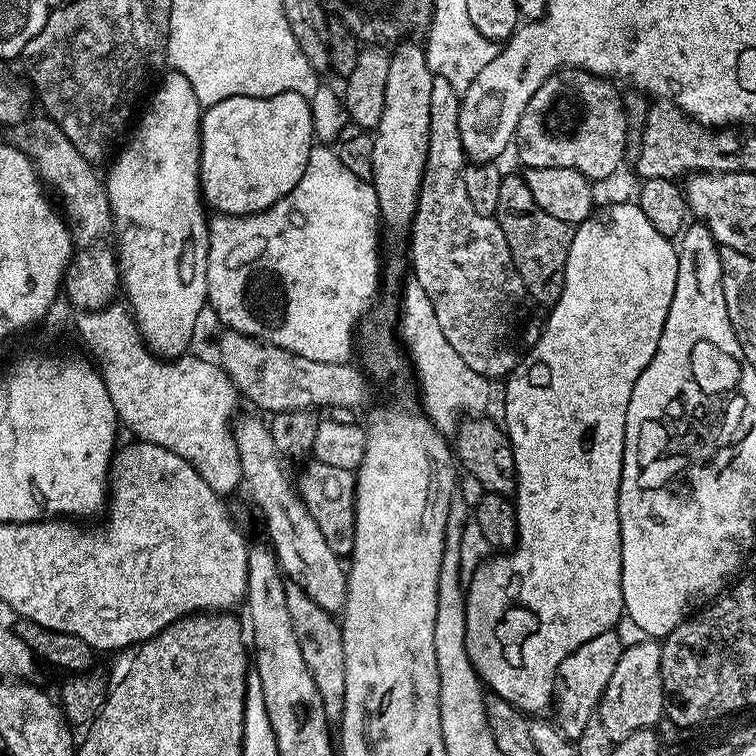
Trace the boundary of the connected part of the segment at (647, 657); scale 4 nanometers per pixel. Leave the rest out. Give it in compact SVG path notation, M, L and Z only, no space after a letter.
M641 639L641 644L629 643L614 666L614 674L600 700L598 718L606 734L615 742L630 738L634 730L655 729L664 716L664 687L662 686L662 654L655 639Z

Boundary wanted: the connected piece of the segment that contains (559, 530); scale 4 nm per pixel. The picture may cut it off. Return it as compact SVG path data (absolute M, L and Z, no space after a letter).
M639 203L626 205L606 205L597 207L592 215L587 216L582 223L575 225L572 233L572 241L570 242L570 254L566 258L566 266L564 267L564 285L562 286L562 294L558 298L558 302L551 305L548 321L543 321L540 337L536 345L529 347L523 355L519 357L518 363L511 372L508 373L504 384L504 420L503 427L508 433L508 441L514 450L514 466L516 467L516 491L514 493L514 503L516 505L516 517L518 518L518 534L516 535L515 548L505 551L503 554L489 555L484 563L478 566L476 573L467 581L466 591L464 593L464 601L466 602L466 654L470 656L470 662L474 666L474 670L480 675L480 683L493 696L501 696L506 698L506 702L510 702L514 707L525 714L544 714L544 711L551 709L554 704L554 693L556 691L558 666L562 666L564 659L574 650L578 650L578 646L582 646L582 642L590 642L590 638L598 638L598 634L613 631L617 627L620 616L625 615L624 599L622 598L622 534L620 533L620 515L618 514L618 498L620 497L620 479L622 478L622 462L624 461L624 439L626 438L626 410L630 406L630 394L634 390L634 382L638 382L638 378L642 374L642 370L646 370L646 366L650 362L650 358L654 358L654 354L658 350L658 338L662 338L662 326L666 326L666 314L670 310L670 302L674 302L674 286L678 278L678 258L676 257L678 248L669 237L658 234L658 230L654 230L654 226L650 226L646 214L642 214Z

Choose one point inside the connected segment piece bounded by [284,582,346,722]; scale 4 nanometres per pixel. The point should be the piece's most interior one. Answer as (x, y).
(319, 635)

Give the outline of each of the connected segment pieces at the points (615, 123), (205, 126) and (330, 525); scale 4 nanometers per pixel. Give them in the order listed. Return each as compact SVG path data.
M562 68L555 72L538 90L534 90L534 98L526 102L526 110L522 110L522 118L516 127L514 137L514 152L520 155L525 169L569 168L578 170L590 181L597 181L613 174L625 163L624 151L628 148L628 120L625 101L620 101L616 93L617 85L609 82L603 76L596 76L593 72L586 72L582 68Z
M283 92L267 98L263 96L235 96L234 98L226 98L217 104L209 104L203 109L200 118L200 191L204 197L205 205L213 213L252 218L265 212L271 204L276 204L286 194L290 194L294 190L294 186L298 186L298 178L302 178L302 174L306 170L306 162L310 158L310 150L314 147L312 115L308 101L309 97L302 94Z
M315 458L309 459L304 466L300 478L298 476L294 482L300 494L300 501L306 506L310 518L314 518L326 546L330 546L330 550L334 550L338 557L351 557L356 525L355 471L342 470L339 466L326 466Z

